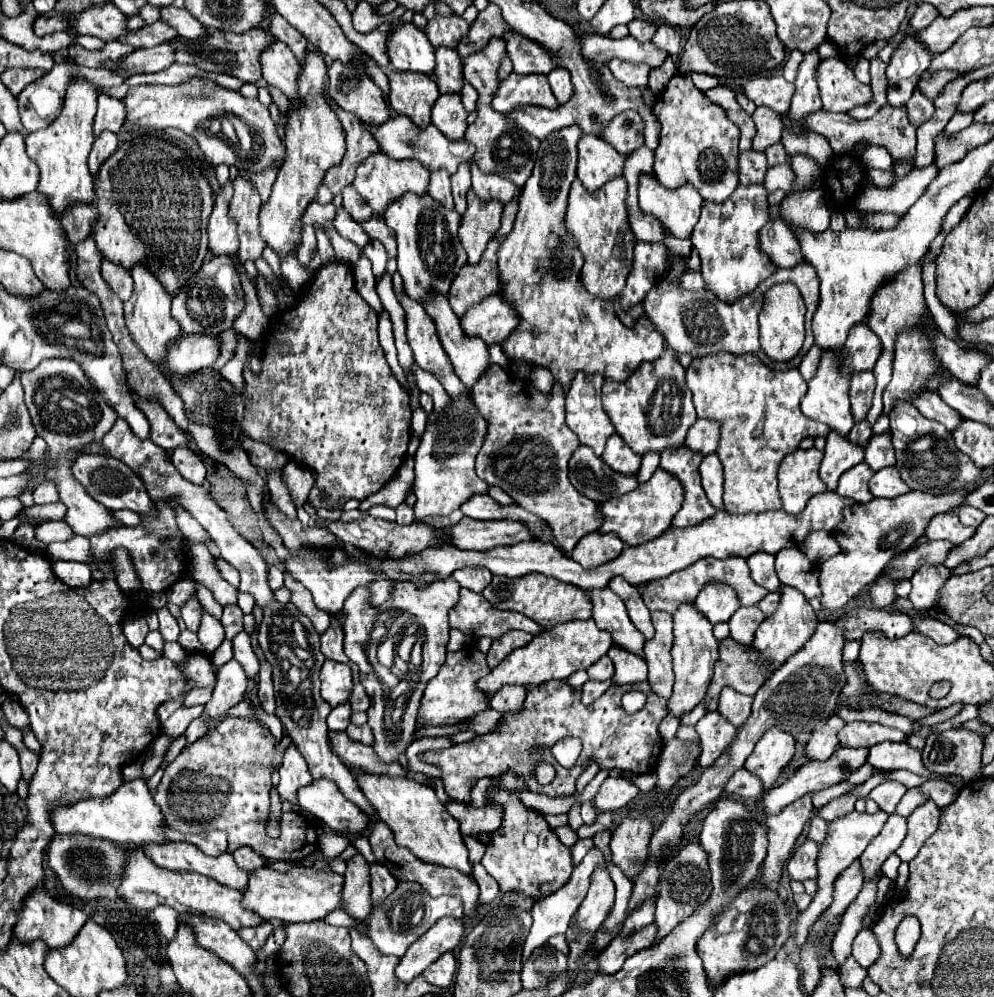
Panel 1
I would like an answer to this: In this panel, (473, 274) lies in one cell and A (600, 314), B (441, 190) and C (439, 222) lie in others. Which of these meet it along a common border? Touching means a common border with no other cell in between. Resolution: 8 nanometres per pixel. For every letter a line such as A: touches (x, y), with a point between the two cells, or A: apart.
A: touches (500, 245)
B: apart
C: touches (454, 278)

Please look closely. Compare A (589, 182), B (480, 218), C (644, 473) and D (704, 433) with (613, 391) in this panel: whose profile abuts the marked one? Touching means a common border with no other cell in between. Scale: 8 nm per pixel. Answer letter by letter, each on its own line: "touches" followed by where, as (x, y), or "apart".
A: apart
B: apart
C: touches (650, 452)
D: touches (688, 429)

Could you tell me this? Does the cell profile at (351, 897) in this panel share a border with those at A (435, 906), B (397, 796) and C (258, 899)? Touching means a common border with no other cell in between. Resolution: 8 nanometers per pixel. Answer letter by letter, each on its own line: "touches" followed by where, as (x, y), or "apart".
A: touches (368, 913)
B: apart
C: touches (341, 892)

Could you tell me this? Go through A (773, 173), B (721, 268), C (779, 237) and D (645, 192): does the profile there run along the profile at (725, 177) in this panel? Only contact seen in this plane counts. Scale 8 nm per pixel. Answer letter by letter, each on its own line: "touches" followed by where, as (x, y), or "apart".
A: apart
B: touches (723, 200)
C: apart
D: touches (678, 186)

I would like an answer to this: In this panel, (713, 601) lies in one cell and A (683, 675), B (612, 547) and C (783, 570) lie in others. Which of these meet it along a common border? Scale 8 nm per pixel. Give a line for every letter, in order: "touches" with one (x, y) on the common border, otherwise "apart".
A: touches (702, 614)
B: apart
C: apart

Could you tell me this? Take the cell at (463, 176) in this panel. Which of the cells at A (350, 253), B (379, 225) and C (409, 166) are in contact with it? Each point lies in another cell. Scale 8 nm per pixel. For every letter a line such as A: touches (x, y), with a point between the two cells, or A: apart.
A: apart
B: apart
C: apart

